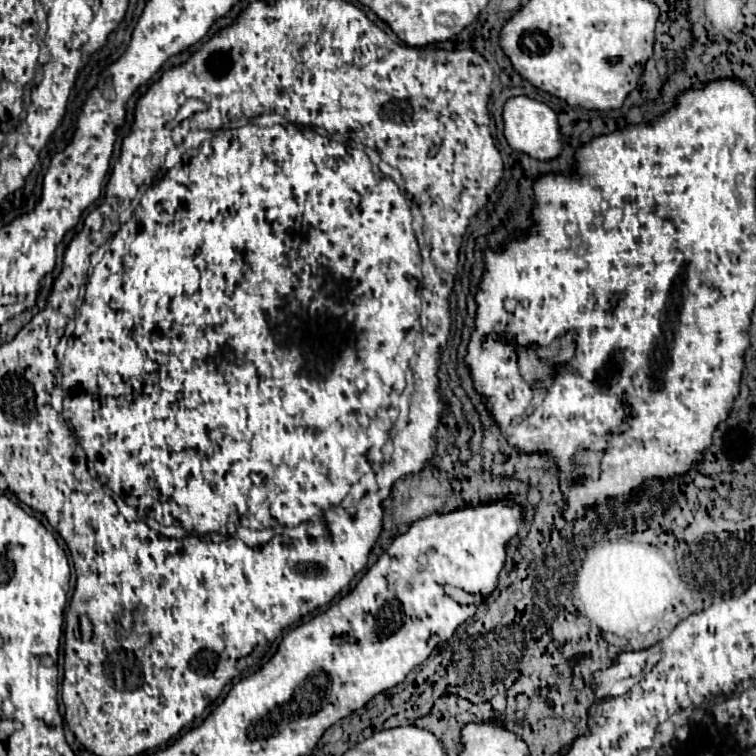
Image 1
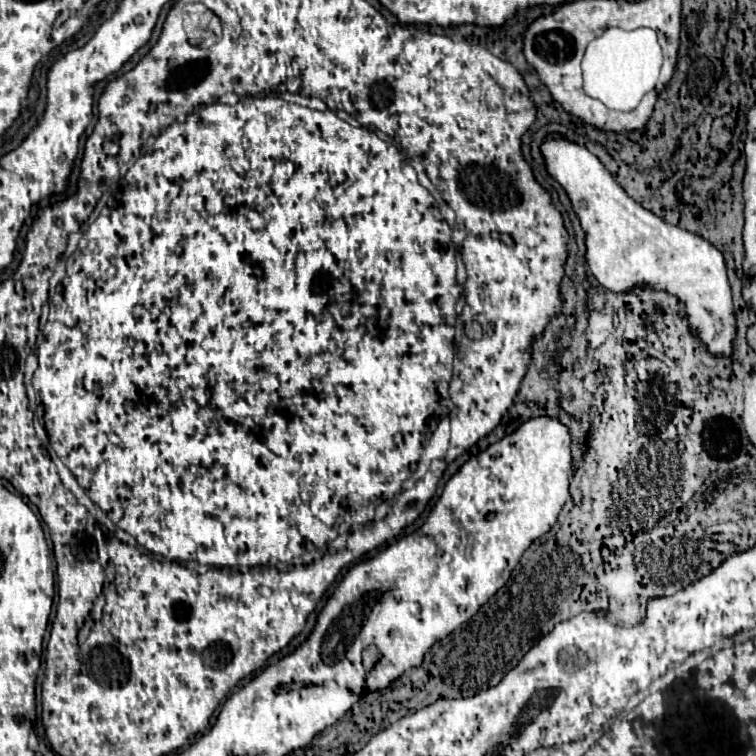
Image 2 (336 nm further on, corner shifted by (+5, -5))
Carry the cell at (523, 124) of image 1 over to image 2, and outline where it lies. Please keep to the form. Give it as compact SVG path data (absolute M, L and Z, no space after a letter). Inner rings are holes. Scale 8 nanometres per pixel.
M553 132L539 150L545 160L545 170L561 184L573 204L585 232L585 260L599 284L613 292L649 286L675 294L685 302L689 324L705 342L707 350L711 354L731 354L735 316L723 254L701 236L671 226L633 202L585 146Z

